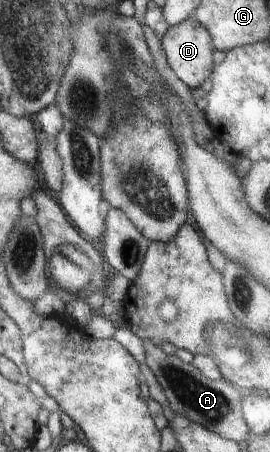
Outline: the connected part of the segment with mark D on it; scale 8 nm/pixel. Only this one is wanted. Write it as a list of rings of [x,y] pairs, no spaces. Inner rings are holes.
[[[196,19],[168,28],[161,44],[168,63],[192,90],[210,77],[212,71],[212,42],[210,32]]]

